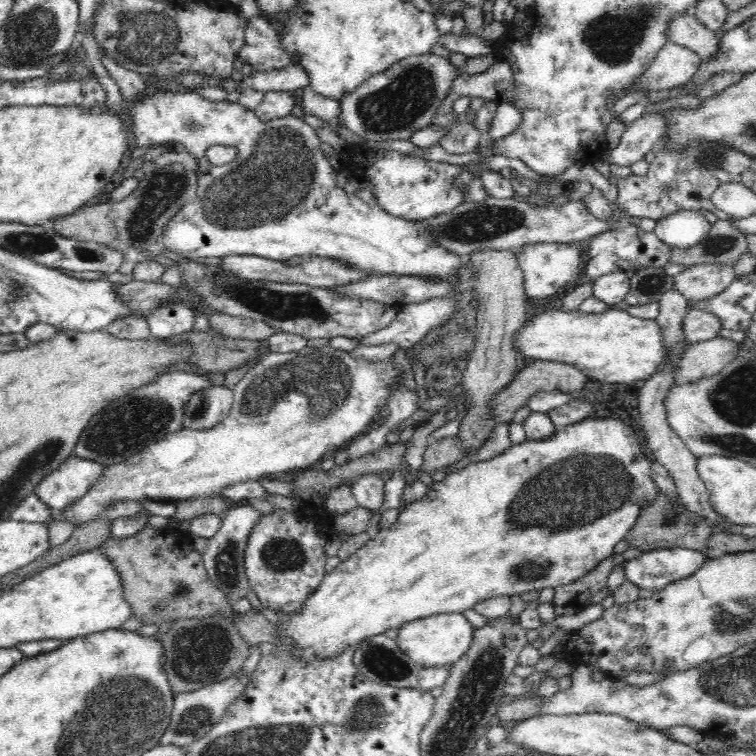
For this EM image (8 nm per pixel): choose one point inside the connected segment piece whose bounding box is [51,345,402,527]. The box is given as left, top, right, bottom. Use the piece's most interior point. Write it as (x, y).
(291, 410)

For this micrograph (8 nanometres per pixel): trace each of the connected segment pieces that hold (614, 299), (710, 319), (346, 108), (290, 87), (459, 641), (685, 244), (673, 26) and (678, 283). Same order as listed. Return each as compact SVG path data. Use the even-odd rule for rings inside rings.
M610 272L593 281L593 296L602 300L606 305L619 307L620 304L625 303L630 286L630 279L626 272Z
M690 309L685 320L683 331L688 343L698 343L706 340L712 340L719 336L722 323L716 315L702 311Z
M434 53L407 56L339 98L339 110L341 110L339 122L365 141L408 140L417 130L422 130L431 124L436 110L441 107L442 101L450 92L454 80L459 78L459 74L460 69L452 65L448 57Z
M287 64L284 68L271 71L252 70L250 76L244 76L240 82L232 78L221 78L222 89L227 93L258 90L260 92L294 91L310 86L310 77L307 72L297 64Z
M446 613L411 620L402 624L397 632L397 643L413 661L422 668L429 666L452 666L466 654L473 641L473 626L462 613Z
M684 210L658 219L654 231L664 244L687 249L700 244L710 229L710 223L699 211Z
M694 13L674 16L668 24L666 33L670 42L696 52L702 63L710 62L718 54L720 39L716 32L708 30Z
M693 264L675 277L675 289L692 304L718 296L737 278L735 265Z

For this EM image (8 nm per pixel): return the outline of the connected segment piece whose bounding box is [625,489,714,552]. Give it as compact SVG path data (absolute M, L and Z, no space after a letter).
M659 489L656 500L650 506L642 508L636 524L630 528L625 539L629 542L630 548L637 548L643 552L674 547L705 551L713 532L713 528L706 523L704 517L690 511L679 499L676 503L670 503L668 497Z

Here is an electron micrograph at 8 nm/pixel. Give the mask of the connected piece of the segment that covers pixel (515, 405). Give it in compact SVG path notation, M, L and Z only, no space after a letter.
M534 361L527 367L518 371L514 380L500 391L490 405L490 415L500 424L510 424L516 412L528 404L531 395L540 391L560 390L560 392L578 392L586 384L588 377L586 373L578 370L575 366L566 363L552 361Z

